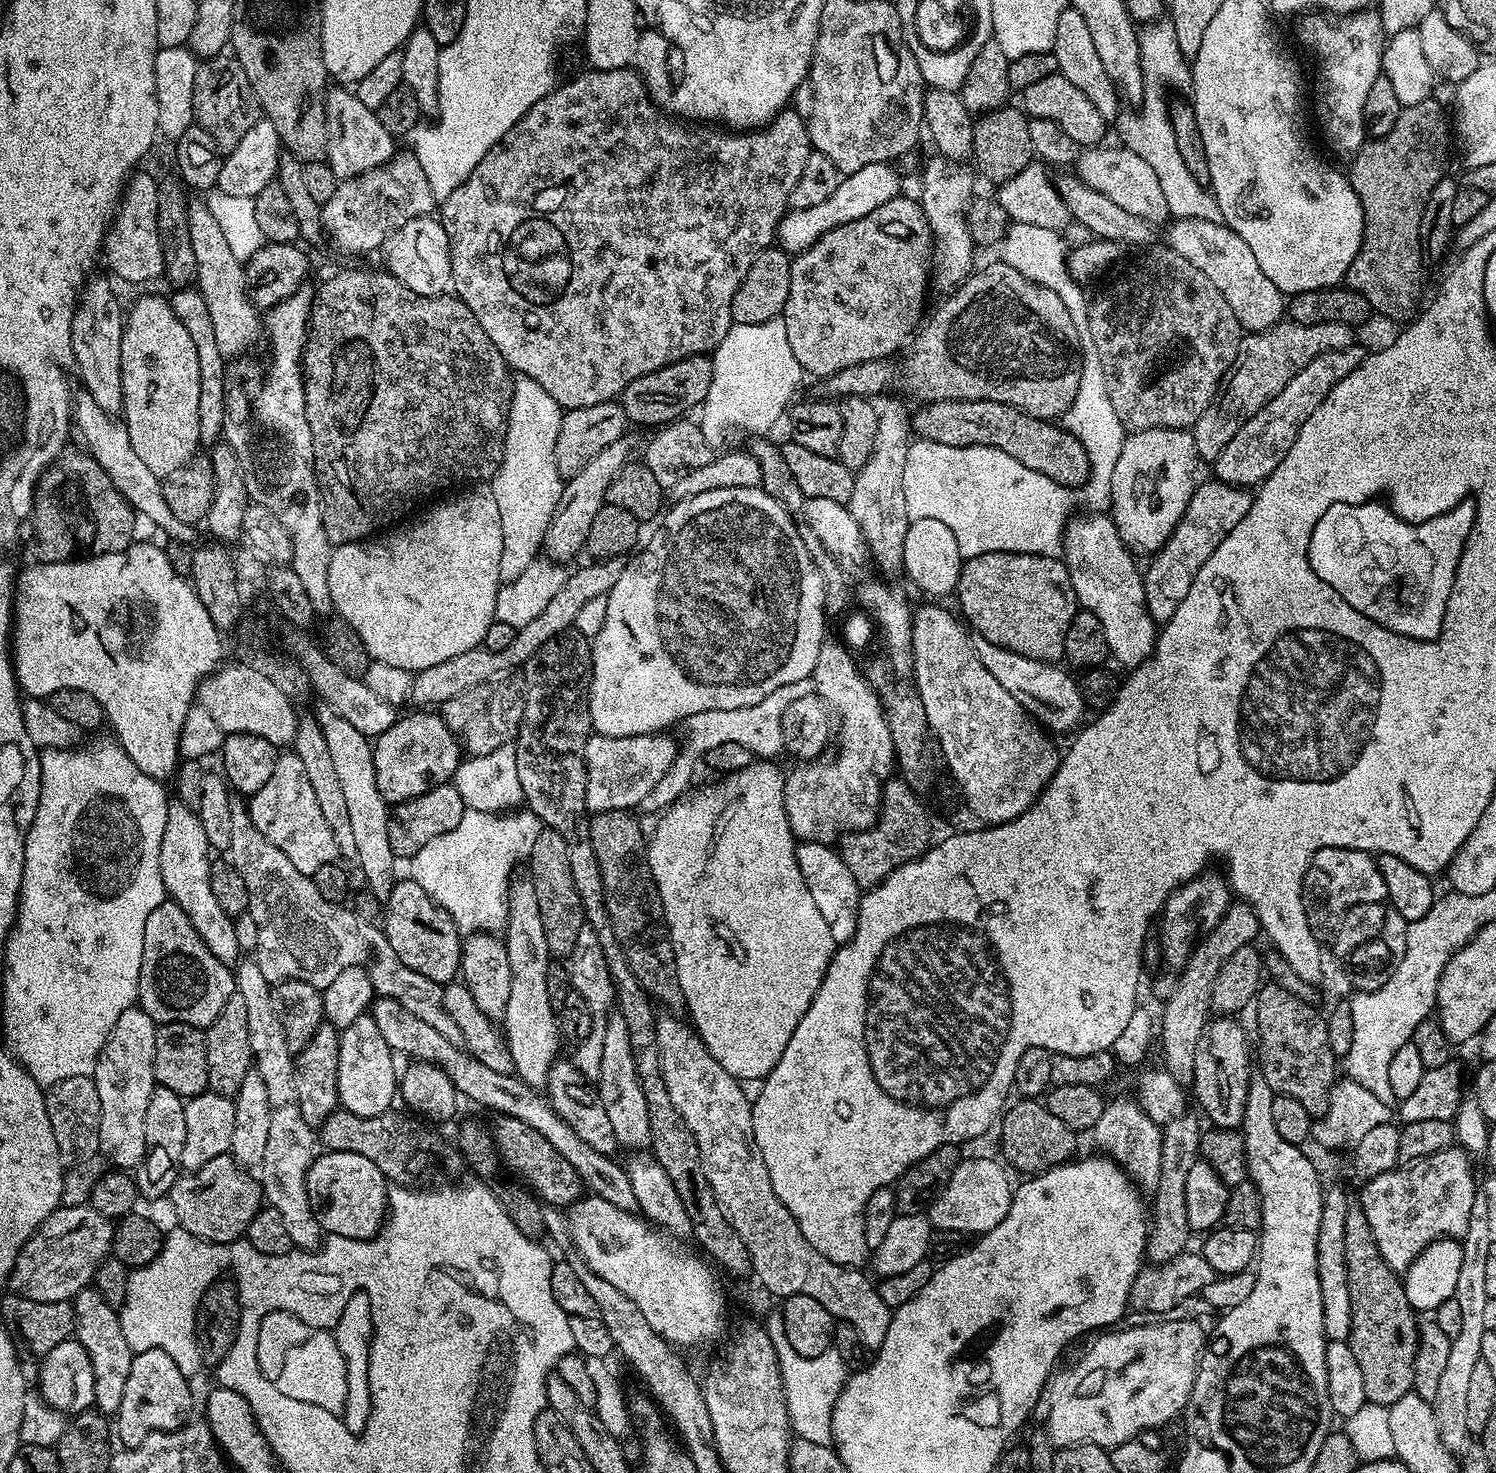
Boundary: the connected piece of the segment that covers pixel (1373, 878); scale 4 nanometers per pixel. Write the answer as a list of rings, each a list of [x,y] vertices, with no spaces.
[[[1319,848],[1304,875],[1304,913],[1310,926],[1317,930],[1331,929],[1356,904],[1378,904],[1387,899],[1380,865],[1367,852],[1349,848]]]

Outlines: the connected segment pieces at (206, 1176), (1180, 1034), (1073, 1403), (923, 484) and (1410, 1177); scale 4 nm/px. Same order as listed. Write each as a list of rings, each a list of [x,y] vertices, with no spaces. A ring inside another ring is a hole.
[[[230,1154],[210,1158],[206,1166],[184,1172],[169,1190],[167,1203],[172,1203],[175,1222],[192,1236],[210,1243],[230,1244],[247,1233],[254,1214],[258,1214],[264,1200],[264,1189],[251,1171],[245,1170]]]
[[[1243,902],[1229,903],[1224,917],[1216,926],[1203,933],[1196,949],[1190,954],[1186,966],[1175,977],[1172,992],[1163,1001],[1164,1013],[1158,1016],[1158,1046],[1164,1055],[1163,1071],[1174,1078],[1181,1086],[1191,1085],[1194,1078],[1194,1050],[1198,1047],[1198,1038],[1210,1019],[1212,987],[1218,970],[1226,963],[1226,958],[1234,954],[1241,946],[1253,943],[1261,935],[1262,929],[1256,913],[1249,904]]]
[[[1195,1320],[1162,1322],[1124,1331],[1108,1330],[1108,1338],[1094,1342],[1087,1358],[1076,1367],[1062,1394],[1058,1394],[1055,1408],[1049,1414],[1046,1435],[1057,1449],[1075,1444],[1093,1444],[1105,1450],[1117,1448],[1122,1442],[1137,1439],[1147,1428],[1168,1424],[1184,1407],[1189,1407],[1192,1387],[1196,1381],[1196,1367],[1206,1343],[1206,1332]]]
[[[917,439],[909,443],[906,470],[902,470],[909,517],[938,518],[954,530],[961,557],[991,552],[1025,552],[1039,556],[1061,555],[1064,530],[1069,523],[1073,489],[1022,466],[990,446],[942,446]]]
[[[1453,1146],[1421,1160],[1411,1161],[1407,1166],[1397,1167],[1386,1174],[1378,1174],[1372,1180],[1363,1181],[1364,1189],[1360,1192],[1358,1207],[1366,1214],[1370,1234],[1374,1234],[1374,1242],[1378,1242],[1378,1254],[1382,1254],[1390,1270],[1398,1274],[1407,1272],[1418,1254],[1422,1254],[1422,1250],[1426,1250],[1426,1246],[1430,1246],[1435,1240],[1464,1237],[1472,1207],[1478,1198],[1476,1176],[1472,1173],[1471,1163],[1473,1161],[1463,1148]]]

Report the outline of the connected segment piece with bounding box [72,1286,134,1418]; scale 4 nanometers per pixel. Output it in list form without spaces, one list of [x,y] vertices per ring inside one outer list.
[[[95,1286],[83,1288],[75,1296],[72,1309],[76,1315],[74,1338],[85,1348],[86,1354],[90,1354],[90,1363],[94,1366],[95,1407],[105,1416],[115,1417],[122,1406],[122,1394],[126,1390],[126,1377],[130,1374],[130,1362],[134,1355],[122,1334],[119,1311],[102,1298]]]

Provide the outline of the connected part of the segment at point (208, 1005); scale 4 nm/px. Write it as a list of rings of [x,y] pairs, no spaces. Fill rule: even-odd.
[[[165,898],[161,904],[154,906],[150,918],[146,918],[146,934],[142,938],[139,1007],[150,1014],[157,1025],[186,1022],[207,1030],[214,1018],[222,1014],[222,1006],[226,1006],[235,991],[233,969],[207,949],[186,911],[171,898]]]

